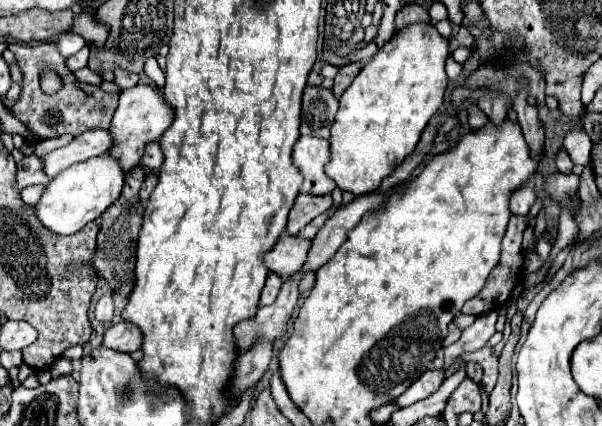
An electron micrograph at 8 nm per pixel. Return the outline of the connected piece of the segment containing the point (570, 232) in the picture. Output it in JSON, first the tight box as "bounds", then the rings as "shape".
{"bounds":[553,208,579,254],"shape":[[[563,208],[561,216],[559,216],[559,234],[557,234],[557,242],[553,244],[553,252],[557,254],[559,250],[563,250],[565,246],[569,246],[579,234],[579,228],[573,220],[573,210],[571,208]]]}

